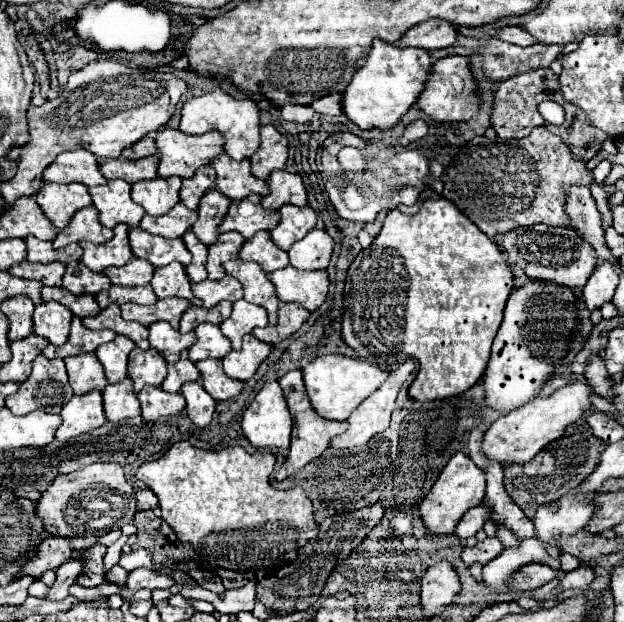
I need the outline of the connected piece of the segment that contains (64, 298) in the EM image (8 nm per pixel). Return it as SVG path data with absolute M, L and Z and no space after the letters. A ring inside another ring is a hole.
M43 286L41 290L41 298L43 302L49 302L49 300L55 300L63 306L67 306L75 316L79 318L85 318L85 316L97 316L101 312L101 308L97 306L95 298L89 296L89 294L81 294L81 296L75 296L71 292L67 292L65 288L49 288L49 286Z

